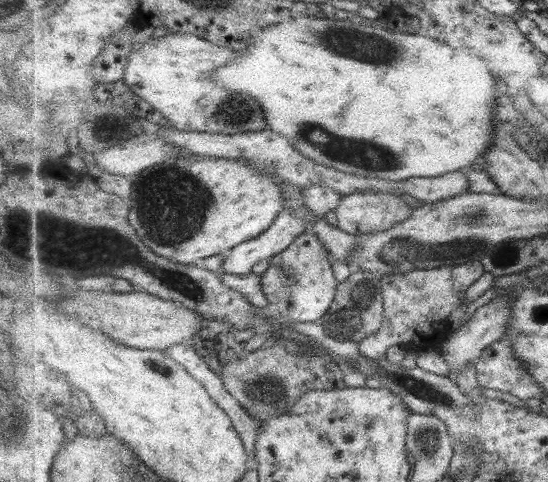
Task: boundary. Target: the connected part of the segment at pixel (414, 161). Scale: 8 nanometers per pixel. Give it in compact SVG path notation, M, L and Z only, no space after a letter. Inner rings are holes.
M286 19L278 25L264 27L256 37L252 37L250 45L238 53L238 59L215 69L211 73L211 79L224 89L236 93L246 93L246 95L254 97L266 113L265 120L268 129L287 137L294 149L326 167L333 167L360 177L378 177L387 182L418 177L437 177L446 175L448 172L460 172L462 167L468 168L474 161L479 162L480 157L483 157L487 147L493 142L495 132L492 127L492 117L495 108L495 83L497 82L495 79L497 77L493 74L487 61L474 59L472 55L464 53L462 49L452 49L447 42L441 42L426 33L392 31L386 28L380 29L380 27L360 27L359 21L354 21L354 23L340 23L338 21L336 25L330 21L330 19L326 21L316 19L316 25L304 27L302 23L298 23L294 19ZM334 27L338 27L338 51L334 51L334 43L330 43L330 35L326 35L326 31L330 31ZM374 53L396 53L396 57L388 63L374 63Z

